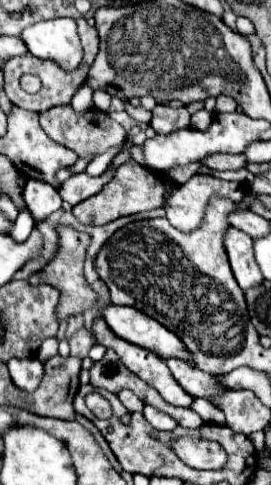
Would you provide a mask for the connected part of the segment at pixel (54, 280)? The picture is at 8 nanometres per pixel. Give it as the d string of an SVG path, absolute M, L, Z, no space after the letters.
M60 227L58 229L58 249L56 249L54 259L42 271L34 273L28 279L32 285L48 283L48 285L52 285L52 287L56 287L60 291L60 301L62 301L62 305L58 305L58 317L60 319L68 319L68 317L72 317L76 313L82 313L82 311L90 309L92 305L96 305L96 301L98 301L96 293L90 289L90 285L84 279L84 273L82 273L84 255L86 255L86 249L90 244L91 237L88 237L86 233L74 231L70 227Z

